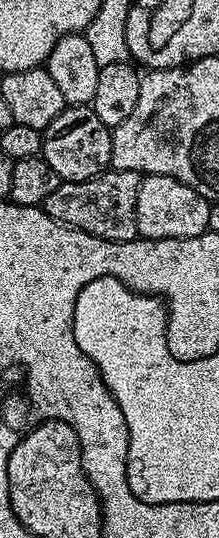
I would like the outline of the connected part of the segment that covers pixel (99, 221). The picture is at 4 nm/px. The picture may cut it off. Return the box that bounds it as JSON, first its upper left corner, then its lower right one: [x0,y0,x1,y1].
[43,170,142,244]

